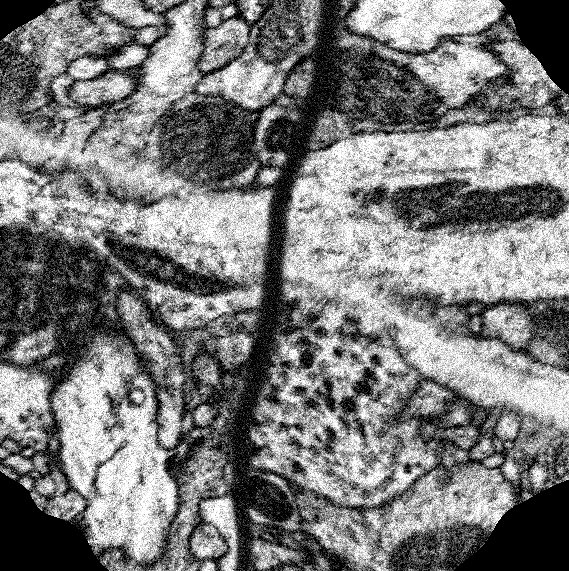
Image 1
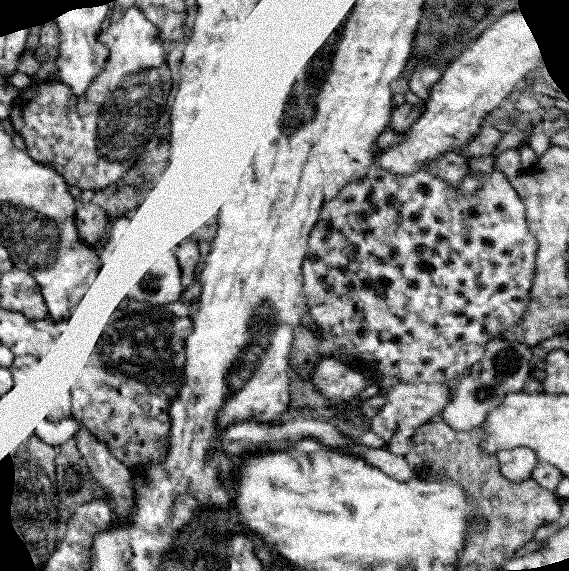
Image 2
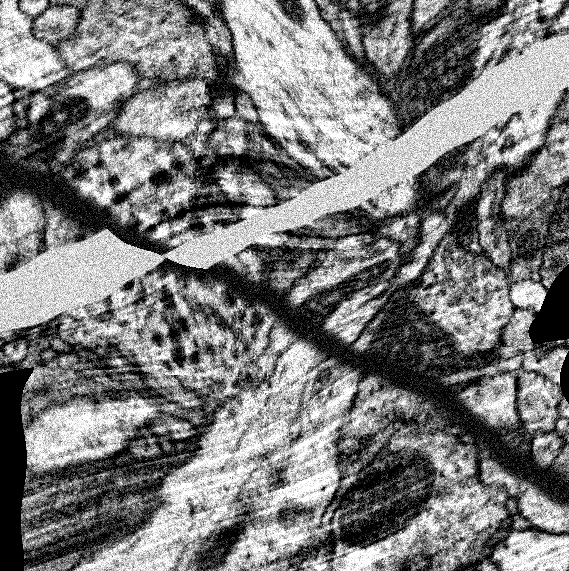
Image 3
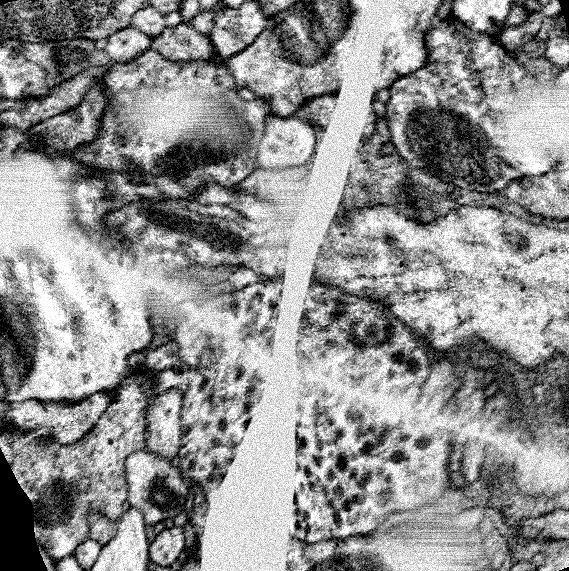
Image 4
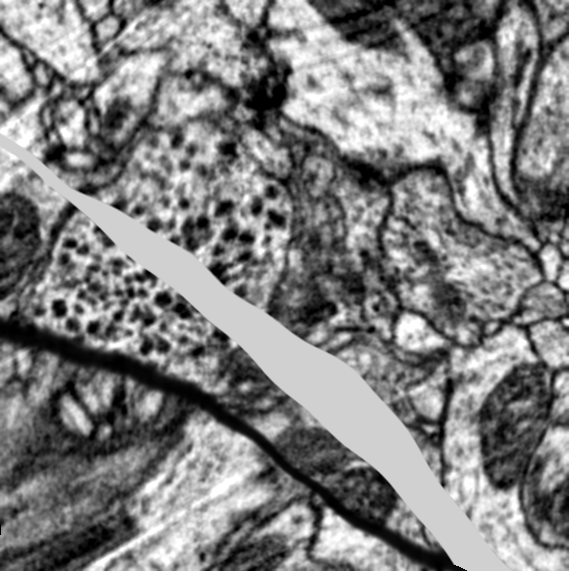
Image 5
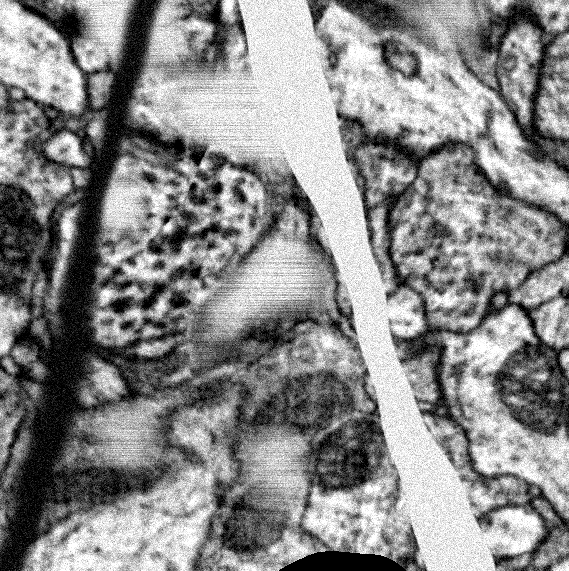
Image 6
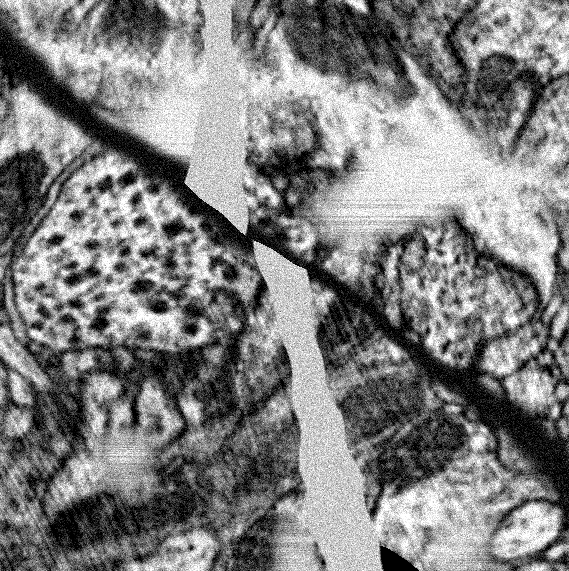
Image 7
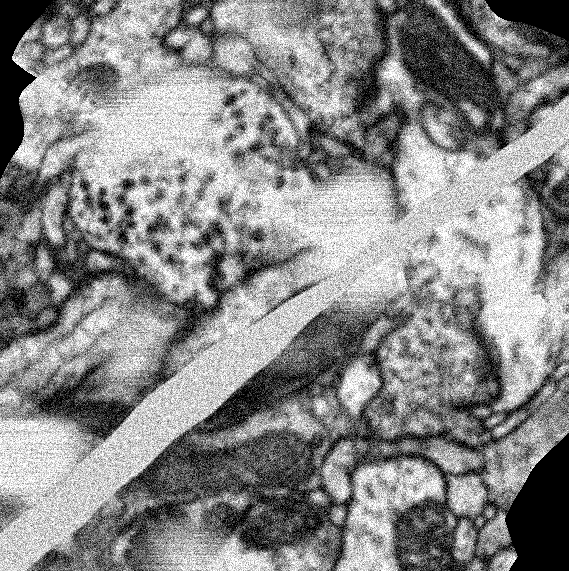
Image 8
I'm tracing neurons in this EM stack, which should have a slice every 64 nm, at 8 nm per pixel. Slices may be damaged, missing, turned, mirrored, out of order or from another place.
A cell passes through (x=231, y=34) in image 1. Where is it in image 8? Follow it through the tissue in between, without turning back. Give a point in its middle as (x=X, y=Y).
(x=467, y=496)

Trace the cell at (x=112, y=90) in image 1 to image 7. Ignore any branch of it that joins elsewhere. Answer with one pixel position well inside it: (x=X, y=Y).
(x=514, y=351)

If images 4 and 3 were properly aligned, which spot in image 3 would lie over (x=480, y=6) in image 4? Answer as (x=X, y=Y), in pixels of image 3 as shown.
(x=513, y=559)

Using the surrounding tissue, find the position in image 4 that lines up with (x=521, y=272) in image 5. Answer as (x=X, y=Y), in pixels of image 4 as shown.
(x=156, y=74)

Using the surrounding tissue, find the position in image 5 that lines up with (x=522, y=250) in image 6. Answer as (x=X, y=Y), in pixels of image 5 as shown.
(x=497, y=283)

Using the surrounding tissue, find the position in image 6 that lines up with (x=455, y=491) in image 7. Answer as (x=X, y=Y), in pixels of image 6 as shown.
(x=377, y=497)

